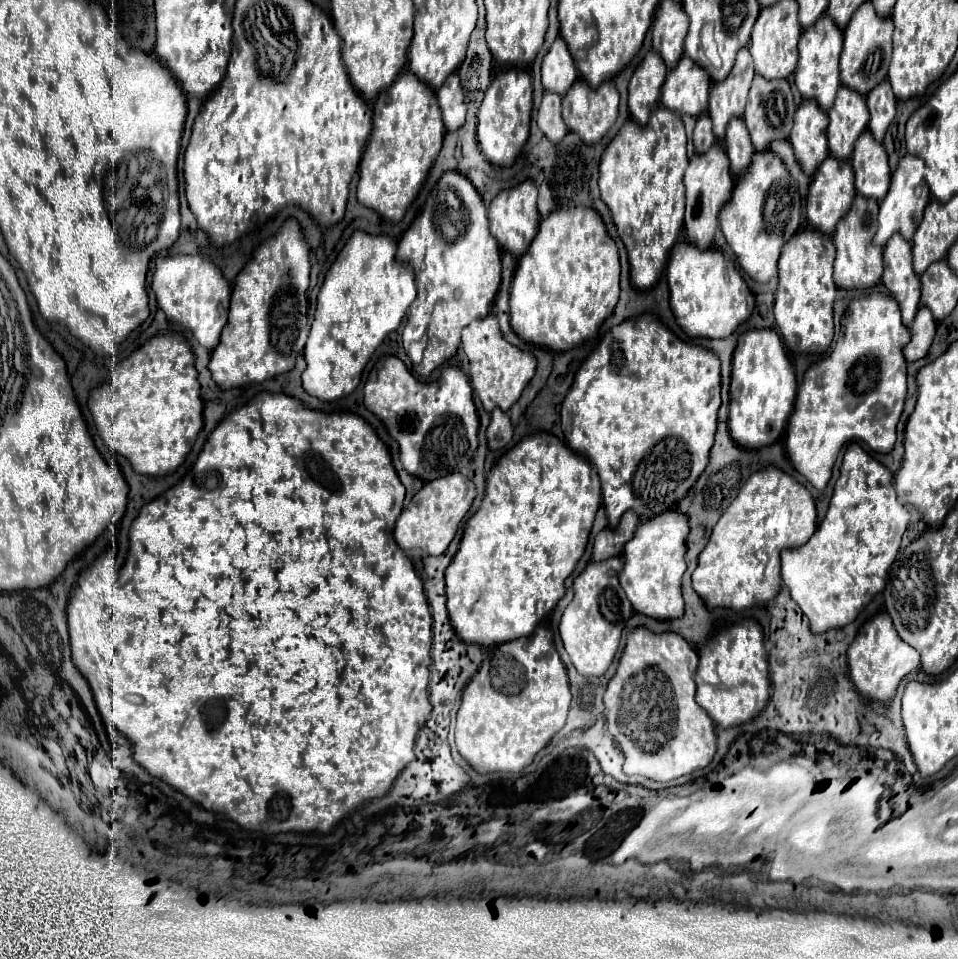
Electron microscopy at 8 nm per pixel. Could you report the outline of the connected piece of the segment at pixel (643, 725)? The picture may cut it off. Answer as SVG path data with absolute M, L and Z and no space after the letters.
M647 627L627 633L617 673L605 691L609 731L625 755L627 775L673 781L713 759L717 737L713 721L695 703L695 669L697 653L681 635L653 633Z

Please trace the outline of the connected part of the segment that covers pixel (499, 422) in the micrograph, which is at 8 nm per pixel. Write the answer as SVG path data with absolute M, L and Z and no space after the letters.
M495 407L491 411L491 423L487 427L487 443L493 451L505 449L511 443L513 437L513 429L511 429L511 421L507 417L505 411L501 411L499 407Z

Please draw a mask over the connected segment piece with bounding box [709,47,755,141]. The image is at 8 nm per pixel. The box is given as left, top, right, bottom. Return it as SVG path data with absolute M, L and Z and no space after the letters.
M743 47L737 53L737 61L729 77L721 83L713 83L709 91L709 115L713 119L713 131L721 141L731 117L741 117L747 103L751 79L755 75L749 49Z

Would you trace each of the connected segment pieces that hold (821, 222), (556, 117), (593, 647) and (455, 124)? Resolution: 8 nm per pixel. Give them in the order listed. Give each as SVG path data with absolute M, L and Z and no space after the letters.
M829 155L811 179L809 195L807 195L807 207L805 207L807 221L811 223L813 229L831 235L835 231L835 223L845 215L845 211L849 211L853 197L855 197L855 179L853 179L851 163Z
M545 91L537 109L537 125L551 143L559 143L569 131L561 119L561 95Z
M611 557L605 561L591 561L579 577L573 581L573 599L567 605L563 619L561 619L561 639L565 651L569 653L575 669L585 677L599 677L603 675L619 647L621 631L627 619L633 615L633 607L617 581L617 573L623 569L621 557Z
M459 73L449 75L449 79L443 83L443 87L437 91L439 107L443 113L443 123L447 131L457 131L467 117L467 105L465 105L465 91L459 79Z

